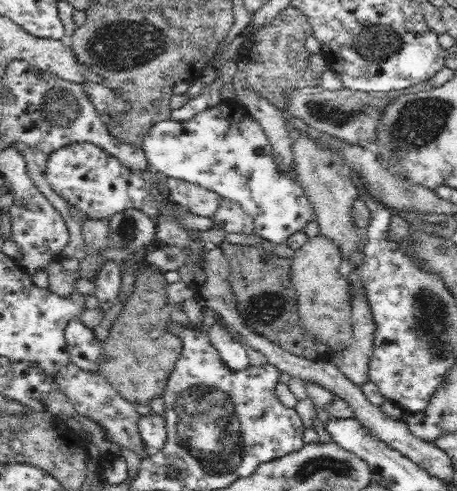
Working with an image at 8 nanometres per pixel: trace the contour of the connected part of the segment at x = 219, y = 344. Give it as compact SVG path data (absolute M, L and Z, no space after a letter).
M215 323L206 329L212 345L219 351L222 362L234 372L242 372L249 367L249 359L244 344L240 344L224 324Z

